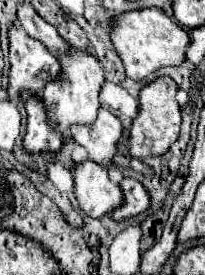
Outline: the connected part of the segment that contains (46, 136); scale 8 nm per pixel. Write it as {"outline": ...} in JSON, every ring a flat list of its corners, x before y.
{"outline":[[28,98,26,112,28,112,28,124,24,136,24,152,28,154,60,152,62,142,60,138,56,138,56,130,52,130,52,126,48,126,46,122,44,106,40,106,40,98]]}

